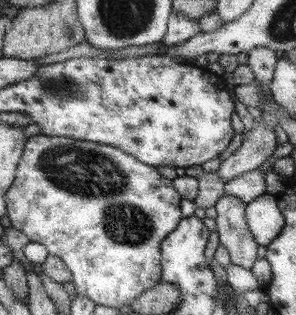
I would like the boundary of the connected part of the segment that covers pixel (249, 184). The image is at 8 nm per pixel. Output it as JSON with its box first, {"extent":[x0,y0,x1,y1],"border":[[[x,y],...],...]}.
{"extent":[225,169,266,204],"border":[[[258,169],[229,179],[225,183],[225,195],[239,200],[242,204],[250,204],[266,193],[265,176]]]}

